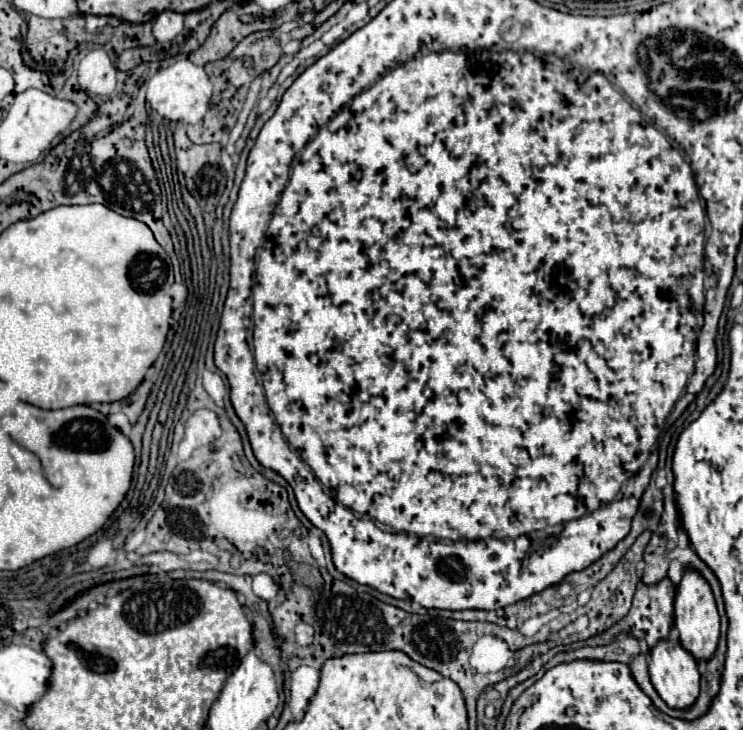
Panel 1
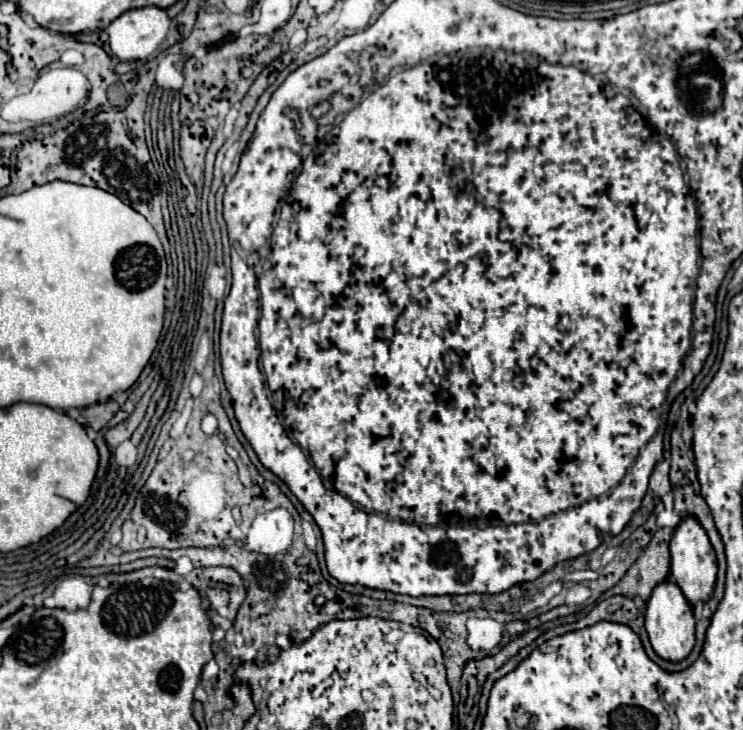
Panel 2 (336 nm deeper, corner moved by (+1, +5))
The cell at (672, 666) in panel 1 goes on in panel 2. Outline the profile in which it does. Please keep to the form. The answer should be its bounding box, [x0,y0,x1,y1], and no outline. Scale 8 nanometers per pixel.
[644,581,694,663]

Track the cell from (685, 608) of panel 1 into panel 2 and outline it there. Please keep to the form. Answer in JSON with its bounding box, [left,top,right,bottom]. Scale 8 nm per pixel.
[670,517,718,605]

